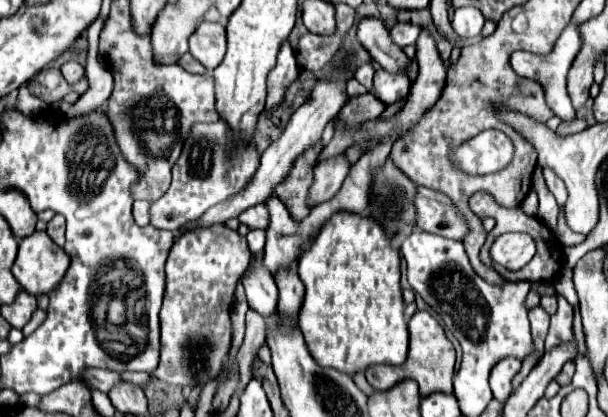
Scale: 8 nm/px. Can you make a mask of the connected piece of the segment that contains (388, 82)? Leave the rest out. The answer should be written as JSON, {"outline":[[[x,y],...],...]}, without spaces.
{"outline":[[[378,68],[374,74],[374,96],[380,98],[384,104],[394,104],[400,98],[404,98],[410,90],[410,78],[406,72],[386,72],[384,68]]]}

